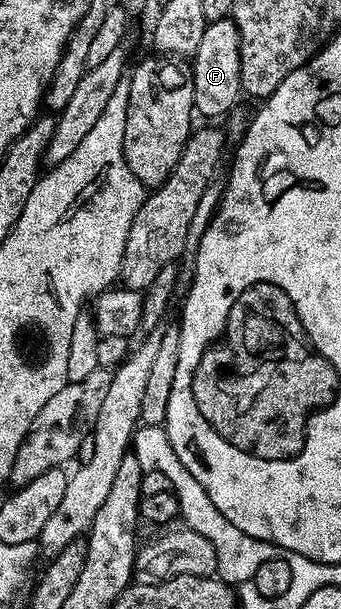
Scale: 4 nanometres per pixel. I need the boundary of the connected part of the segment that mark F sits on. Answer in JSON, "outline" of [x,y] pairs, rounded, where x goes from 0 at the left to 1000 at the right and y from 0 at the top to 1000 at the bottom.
{"outline":[[[669,30],[616,34],[601,56],[589,56],[589,69],[578,74],[569,92],[557,94],[554,103],[566,122],[572,184],[595,190],[663,192],[713,151],[701,100],[701,51],[686,33]]]}

